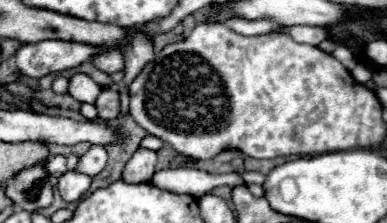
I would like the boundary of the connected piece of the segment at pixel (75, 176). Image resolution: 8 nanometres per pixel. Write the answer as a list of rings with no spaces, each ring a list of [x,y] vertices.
[[[66,172],[58,178],[58,190],[64,202],[78,202],[84,192],[88,192],[92,178],[80,172]]]

